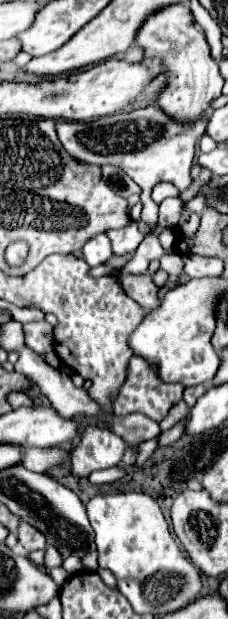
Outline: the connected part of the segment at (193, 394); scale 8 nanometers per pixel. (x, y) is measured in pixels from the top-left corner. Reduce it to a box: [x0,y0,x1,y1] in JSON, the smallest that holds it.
[184,384,208,408]

